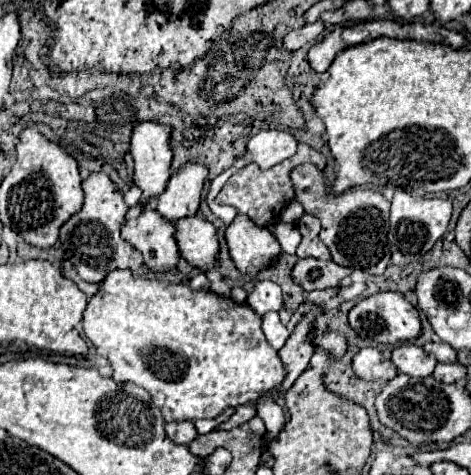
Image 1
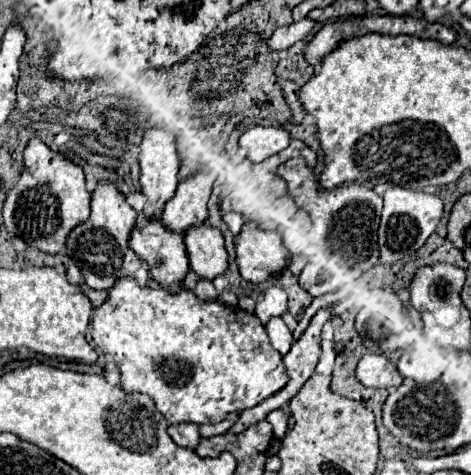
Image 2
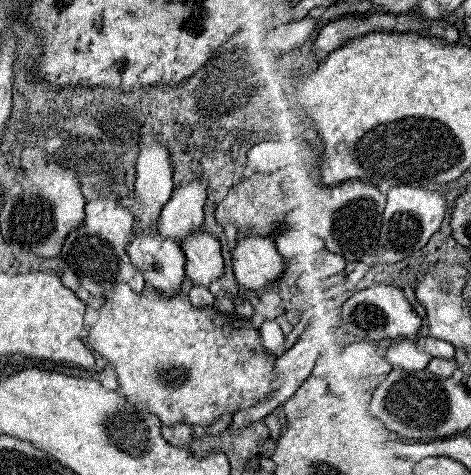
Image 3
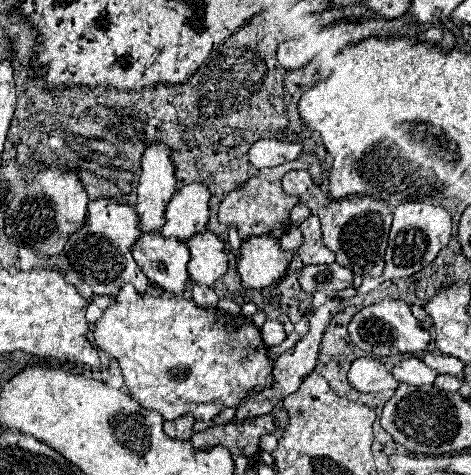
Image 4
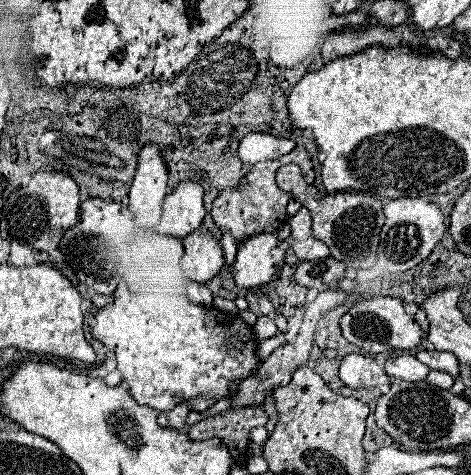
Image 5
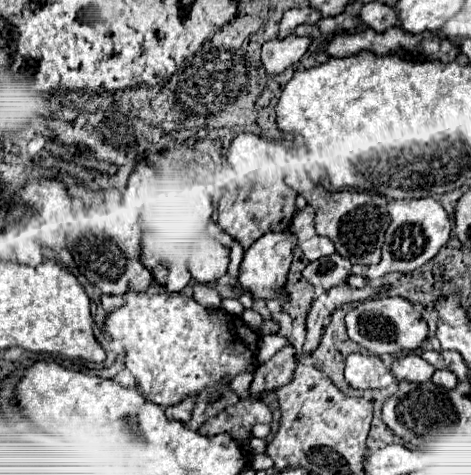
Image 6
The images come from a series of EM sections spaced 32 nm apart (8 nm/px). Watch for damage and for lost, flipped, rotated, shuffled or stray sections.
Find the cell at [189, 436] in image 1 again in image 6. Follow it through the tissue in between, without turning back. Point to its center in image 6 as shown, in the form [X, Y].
[182, 413]

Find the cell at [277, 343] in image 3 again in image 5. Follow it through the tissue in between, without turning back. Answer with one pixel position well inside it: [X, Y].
[265, 328]

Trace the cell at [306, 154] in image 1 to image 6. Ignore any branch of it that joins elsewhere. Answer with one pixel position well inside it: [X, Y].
[247, 215]

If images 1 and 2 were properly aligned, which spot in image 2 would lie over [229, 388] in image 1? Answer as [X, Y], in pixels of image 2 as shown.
[236, 394]

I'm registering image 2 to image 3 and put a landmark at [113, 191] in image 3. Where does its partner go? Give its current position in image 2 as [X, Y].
[118, 188]

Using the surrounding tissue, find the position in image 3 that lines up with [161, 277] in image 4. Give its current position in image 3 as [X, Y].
[157, 280]

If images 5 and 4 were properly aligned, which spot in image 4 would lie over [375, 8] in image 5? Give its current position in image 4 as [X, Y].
[369, 2]

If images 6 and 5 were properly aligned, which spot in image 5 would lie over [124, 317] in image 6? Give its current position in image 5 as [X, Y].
[117, 319]

